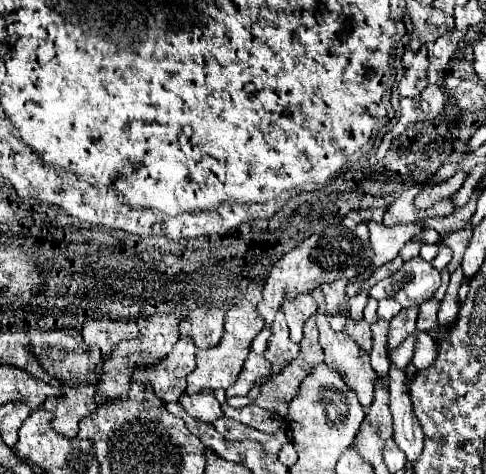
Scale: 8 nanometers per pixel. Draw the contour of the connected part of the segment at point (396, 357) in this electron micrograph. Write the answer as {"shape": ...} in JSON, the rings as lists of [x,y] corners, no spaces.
{"shape":[[[416,332],[412,336],[408,336],[396,350],[392,350],[390,360],[398,366],[398,368],[406,368],[414,356],[414,348],[416,348]]]}

